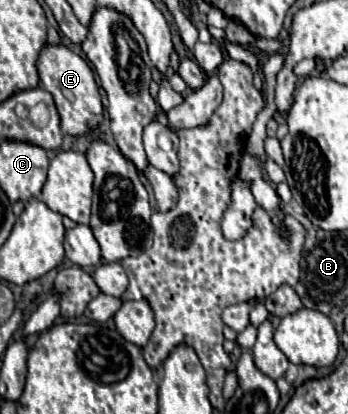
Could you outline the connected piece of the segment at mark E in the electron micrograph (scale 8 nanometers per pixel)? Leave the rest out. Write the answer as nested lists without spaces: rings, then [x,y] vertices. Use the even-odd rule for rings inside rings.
[[[46,43],[36,59],[36,69],[40,75],[40,85],[52,93],[56,109],[62,119],[62,129],[68,135],[84,135],[92,129],[96,129],[102,121],[102,101],[98,93],[98,85],[94,81],[94,73],[90,65],[76,55],[72,49],[66,45],[50,45]]]

